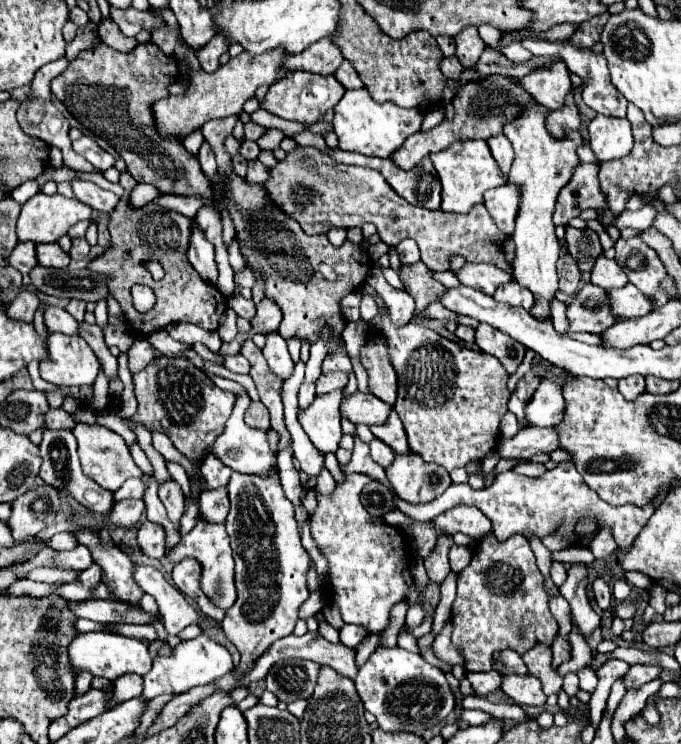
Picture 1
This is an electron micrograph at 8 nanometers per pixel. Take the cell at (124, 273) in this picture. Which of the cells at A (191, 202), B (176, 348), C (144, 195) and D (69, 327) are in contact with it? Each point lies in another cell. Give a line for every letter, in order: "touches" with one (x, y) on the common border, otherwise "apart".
A: touches (172, 210)
B: touches (156, 331)
C: touches (135, 207)
D: apart

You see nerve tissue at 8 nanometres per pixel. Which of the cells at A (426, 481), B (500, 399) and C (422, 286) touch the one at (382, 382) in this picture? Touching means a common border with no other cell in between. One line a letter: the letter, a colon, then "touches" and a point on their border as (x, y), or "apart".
A: apart
B: touches (392, 366)
C: apart

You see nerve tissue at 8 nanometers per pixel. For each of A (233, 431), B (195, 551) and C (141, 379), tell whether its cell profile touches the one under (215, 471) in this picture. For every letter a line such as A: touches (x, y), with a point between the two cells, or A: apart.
A: touches (221, 461)
B: apart
C: touches (201, 461)

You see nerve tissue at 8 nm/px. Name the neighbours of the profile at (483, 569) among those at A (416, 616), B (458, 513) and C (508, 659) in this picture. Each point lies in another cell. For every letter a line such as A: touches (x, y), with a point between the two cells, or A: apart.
A: apart
B: touches (484, 537)
C: touches (511, 648)

